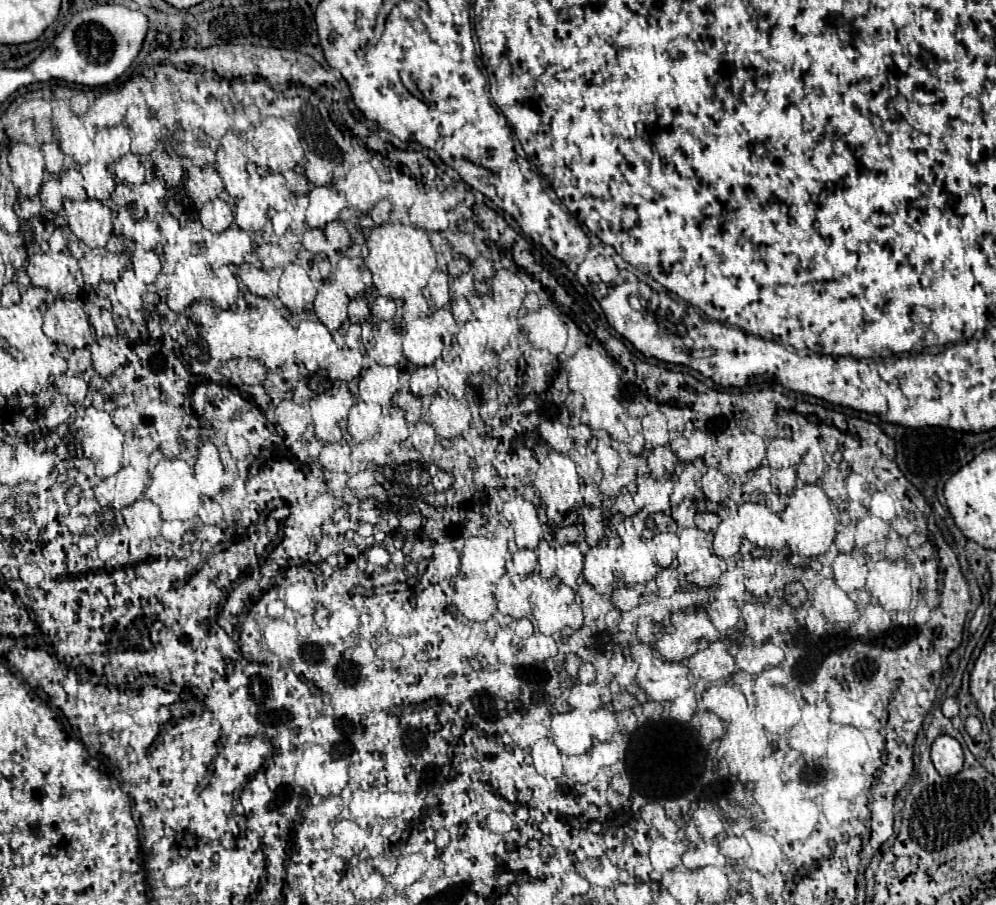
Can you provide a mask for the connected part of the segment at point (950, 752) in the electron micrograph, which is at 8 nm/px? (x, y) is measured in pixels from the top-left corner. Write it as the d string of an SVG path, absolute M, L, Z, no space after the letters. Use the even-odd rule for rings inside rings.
M940 735L932 743L932 763L940 775L956 775L962 771L964 753L960 743L950 735Z

